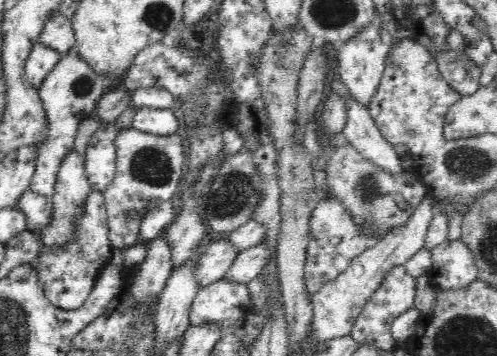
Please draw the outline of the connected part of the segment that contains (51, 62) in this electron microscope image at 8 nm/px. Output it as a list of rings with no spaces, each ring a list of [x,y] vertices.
[[[38,40],[32,46],[32,51],[25,63],[26,81],[30,82],[34,89],[38,89],[46,76],[56,67],[61,55]]]

